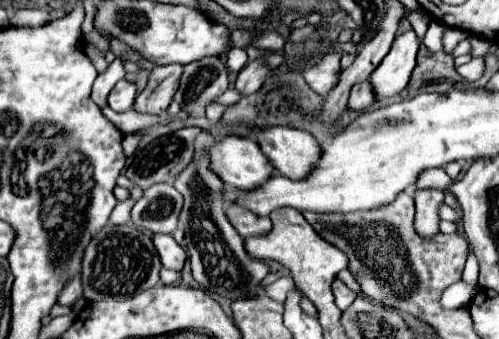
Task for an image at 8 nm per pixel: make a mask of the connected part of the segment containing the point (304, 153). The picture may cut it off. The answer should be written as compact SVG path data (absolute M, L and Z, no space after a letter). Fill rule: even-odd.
M269 126L259 130L257 144L273 168L293 180L305 178L309 174L321 150L309 132L285 126Z

